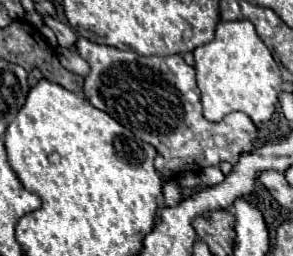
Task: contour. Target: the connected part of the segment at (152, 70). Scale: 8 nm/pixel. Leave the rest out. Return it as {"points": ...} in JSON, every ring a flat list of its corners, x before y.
{"points":[[78,37,74,47,90,65,90,73,84,77,86,99,158,151,156,169,162,177,182,171,200,173,204,167,218,165,220,161,236,165,242,153,254,149,258,129,248,115,230,113,218,123,210,123,202,115,196,71,186,65,182,55,168,55,172,69,166,75,160,71,162,57,142,57,134,51,92,43,84,37]]}

